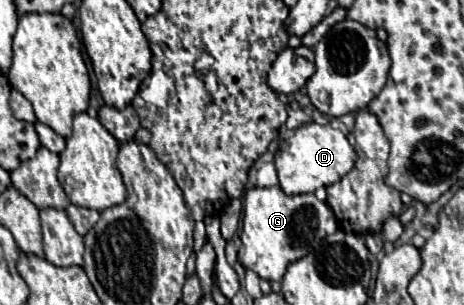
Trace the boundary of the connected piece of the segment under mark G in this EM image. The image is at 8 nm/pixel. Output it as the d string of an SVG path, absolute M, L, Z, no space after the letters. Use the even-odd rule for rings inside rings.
M279 186L249 188L243 198L243 228L239 262L265 280L281 280L287 266L307 256L325 236L337 230L337 220L329 204L315 194L285 194Z

